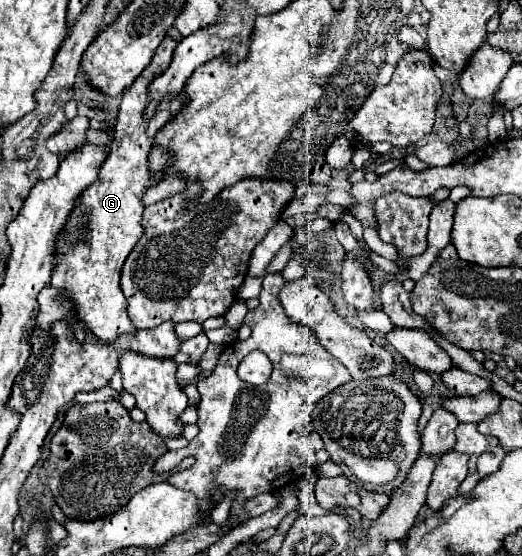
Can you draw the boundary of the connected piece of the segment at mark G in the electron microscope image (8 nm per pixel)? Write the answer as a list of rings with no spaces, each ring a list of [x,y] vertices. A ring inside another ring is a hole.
[[[165,36],[163,42],[157,46],[151,64],[123,92],[111,150],[99,168],[99,178],[97,182],[87,186],[83,196],[79,196],[79,202],[75,202],[75,210],[71,210],[71,218],[67,218],[55,242],[51,286],[63,290],[63,294],[59,296],[73,302],[77,318],[85,322],[89,332],[107,342],[115,340],[119,334],[135,332],[135,326],[131,326],[131,318],[127,314],[127,300],[119,286],[119,276],[135,242],[139,242],[139,238],[143,236],[141,216],[145,206],[141,198],[147,188],[165,178],[163,170],[159,174],[153,174],[149,168],[149,152],[155,134],[167,122],[171,122],[175,114],[179,114],[185,102],[183,92],[179,92],[175,94],[175,98],[167,98],[167,102],[159,104],[159,110],[155,110],[155,118],[143,118],[143,110],[147,108],[147,86],[153,82],[153,78],[161,76],[169,68],[175,46],[177,40]]]

